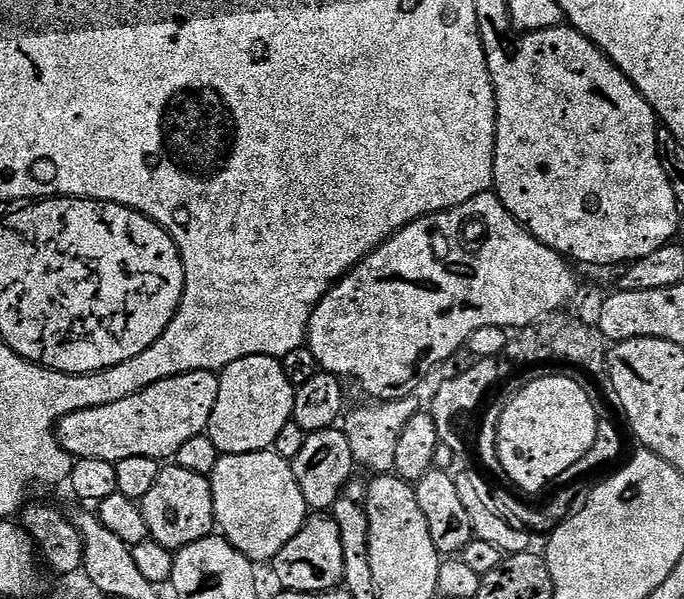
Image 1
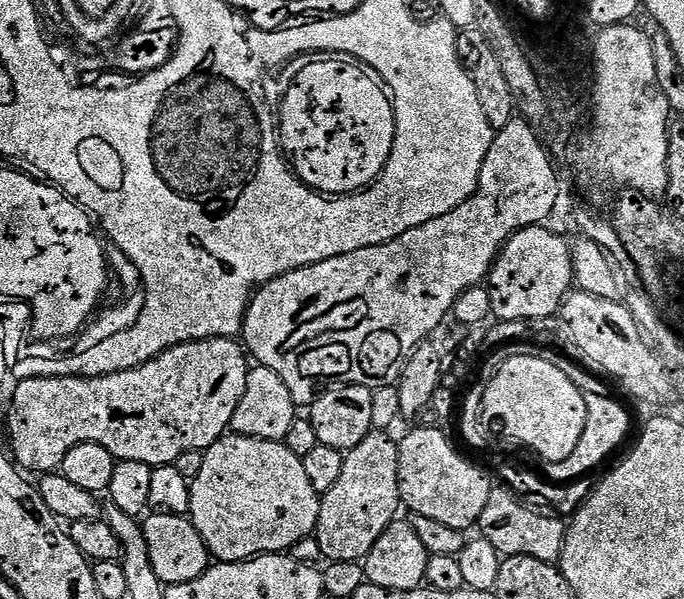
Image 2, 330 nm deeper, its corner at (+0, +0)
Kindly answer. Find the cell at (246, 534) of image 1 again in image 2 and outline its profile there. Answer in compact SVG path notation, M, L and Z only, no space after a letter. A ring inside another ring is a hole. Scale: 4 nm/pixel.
M225 434L204 452L202 470L198 470L190 483L192 493L188 512L192 525L217 561L236 564L239 560L253 560L256 556L284 554L316 531L320 496L314 486L310 486L310 478L306 478L303 459L295 456L279 440Z

